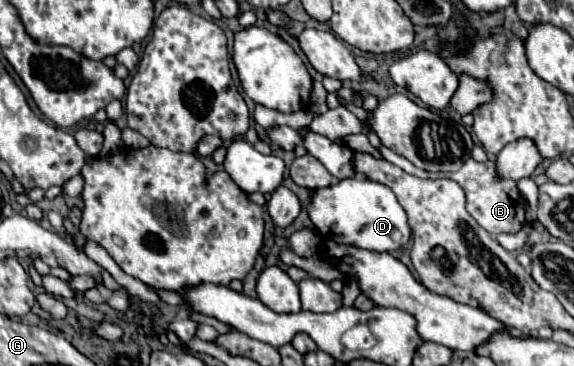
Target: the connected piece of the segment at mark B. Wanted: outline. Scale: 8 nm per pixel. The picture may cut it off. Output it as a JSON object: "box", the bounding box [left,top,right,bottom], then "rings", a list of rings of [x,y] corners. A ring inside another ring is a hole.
{"box":[445,159,545,237],"rings":[[[467,159],[463,163],[463,167],[455,173],[445,175],[447,179],[457,181],[465,195],[467,195],[467,211],[469,215],[485,229],[489,231],[493,237],[499,233],[517,233],[523,227],[531,227],[535,231],[545,231],[545,227],[539,221],[529,221],[527,219],[527,205],[517,189],[517,181],[511,179],[503,179],[497,173],[495,161],[485,161],[485,163],[477,163],[475,159]]]}

